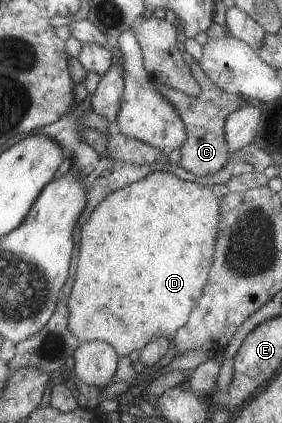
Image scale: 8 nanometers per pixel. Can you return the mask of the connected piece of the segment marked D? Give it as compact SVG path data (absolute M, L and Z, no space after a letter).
M155 170L145 179L126 185L117 191L111 192L95 209L93 215L82 227L81 249L79 258L79 273L77 283L73 289L73 297L69 299L70 328L81 341L105 340L117 350L117 353L129 355L133 351L143 349L145 345L160 337L173 337L176 331L189 321L193 308L204 295L205 286L210 280L212 265L215 261L217 237L220 235L222 198L215 195L211 186L201 186L197 182L181 179L173 172Z

